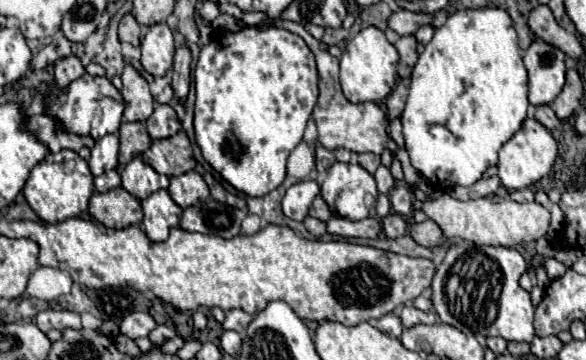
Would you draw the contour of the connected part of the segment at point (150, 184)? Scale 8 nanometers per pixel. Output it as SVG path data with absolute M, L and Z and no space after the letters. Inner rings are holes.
M140 157L132 159L122 171L122 187L132 193L136 199L146 199L158 189L168 189L168 177L156 173L148 163L144 163Z

